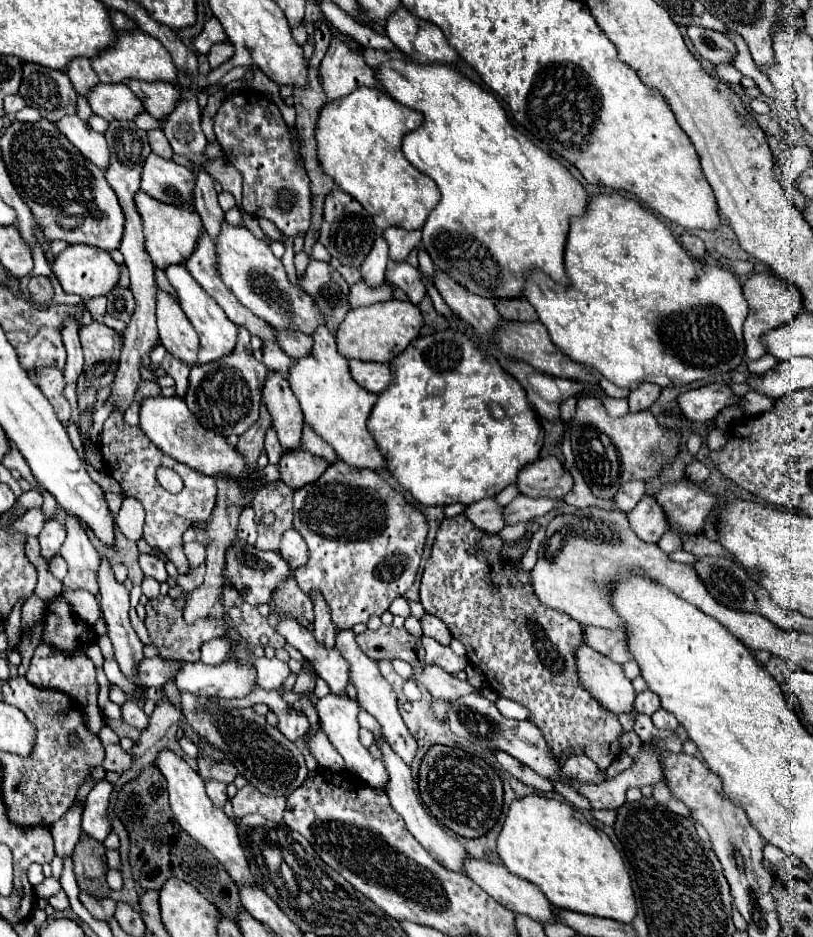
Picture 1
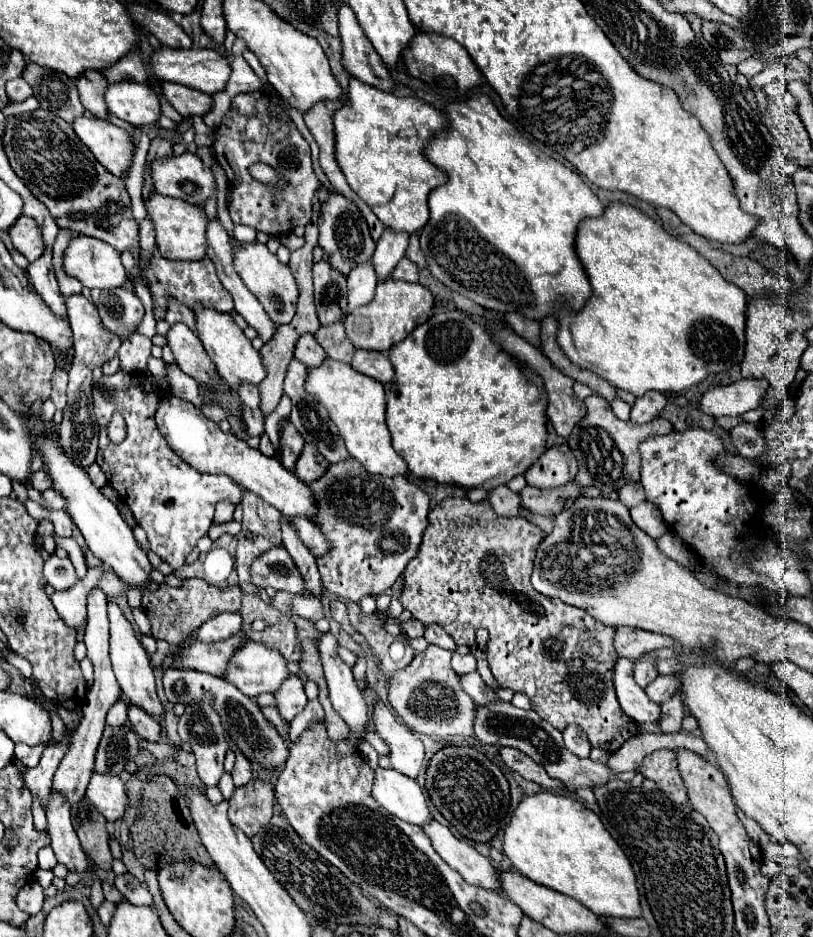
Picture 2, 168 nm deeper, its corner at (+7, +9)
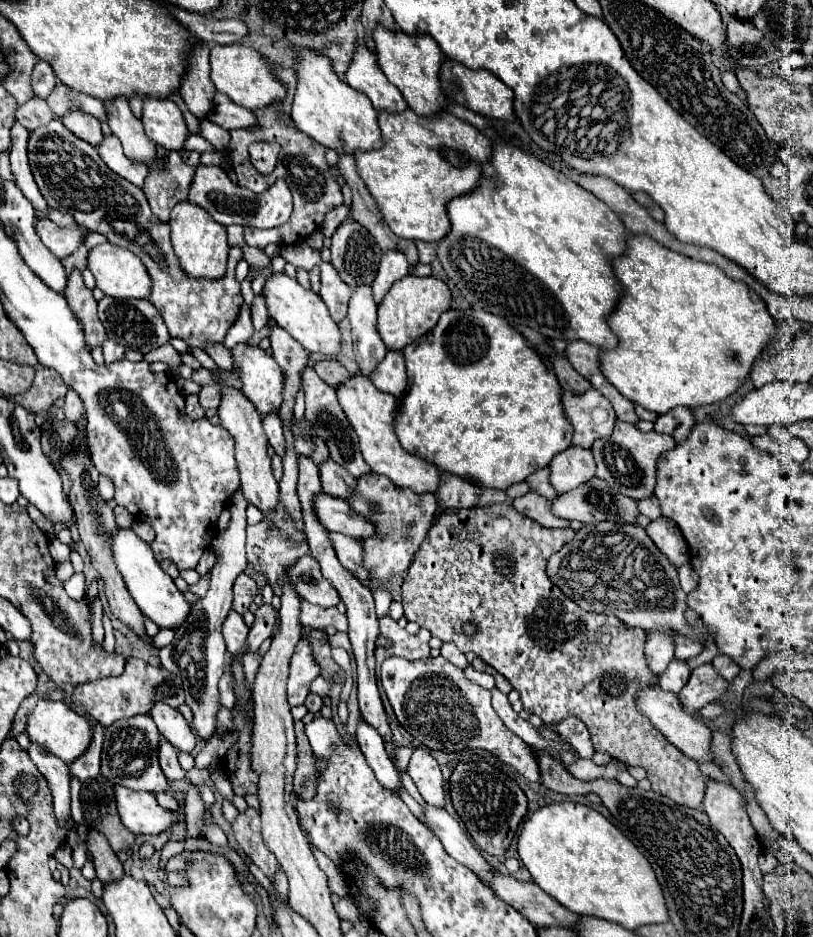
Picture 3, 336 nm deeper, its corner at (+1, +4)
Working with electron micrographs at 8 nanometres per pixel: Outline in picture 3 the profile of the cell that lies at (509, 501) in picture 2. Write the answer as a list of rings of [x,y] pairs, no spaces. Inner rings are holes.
[[[529,491],[529,493],[525,493],[525,495],[517,497],[517,499],[513,499],[513,509],[519,511],[521,515],[525,515],[525,517],[537,521],[543,527],[567,527],[569,525],[569,521],[559,519],[559,517],[555,517],[551,513],[549,501],[545,497],[537,495],[533,491]]]

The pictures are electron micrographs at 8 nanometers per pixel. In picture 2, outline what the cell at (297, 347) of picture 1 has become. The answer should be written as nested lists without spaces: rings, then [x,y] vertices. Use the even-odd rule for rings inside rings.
[[[303,334],[297,342],[297,348],[295,348],[295,358],[301,360],[307,368],[315,368],[319,366],[327,354],[325,350],[315,342],[315,338],[311,334]]]

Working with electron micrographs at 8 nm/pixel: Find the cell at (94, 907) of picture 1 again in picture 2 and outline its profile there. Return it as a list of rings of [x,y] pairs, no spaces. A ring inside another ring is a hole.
[[[49,790],[47,796],[47,832],[51,836],[51,848],[61,864],[69,870],[77,870],[83,876],[89,874],[87,860],[81,850],[79,838],[75,836],[75,828],[71,824],[71,806],[61,792]]]

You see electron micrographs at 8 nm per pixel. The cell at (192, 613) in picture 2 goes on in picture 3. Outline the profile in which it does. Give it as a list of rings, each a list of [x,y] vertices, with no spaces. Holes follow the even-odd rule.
[[[241,573],[233,583],[233,605],[231,605],[231,609],[237,613],[249,611],[249,605],[253,601],[255,593],[257,593],[255,581],[247,573]]]

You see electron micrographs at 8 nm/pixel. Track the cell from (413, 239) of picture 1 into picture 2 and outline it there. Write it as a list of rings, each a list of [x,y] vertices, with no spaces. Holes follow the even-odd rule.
[[[387,228],[383,232],[383,236],[377,242],[375,254],[371,258],[371,264],[375,268],[379,282],[387,280],[391,276],[397,262],[405,256],[407,242],[409,242],[409,234],[405,234],[405,232],[393,232],[391,228]]]

